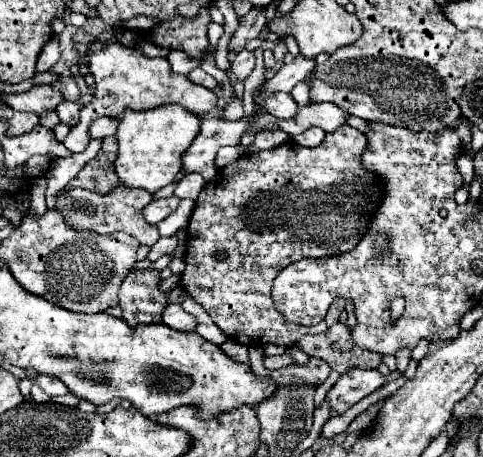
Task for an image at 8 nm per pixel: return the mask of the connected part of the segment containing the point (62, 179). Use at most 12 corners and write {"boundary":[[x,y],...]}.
{"boundary":[[92,139],[86,151],[60,158],[45,175],[48,210],[58,192],[102,149]]}

